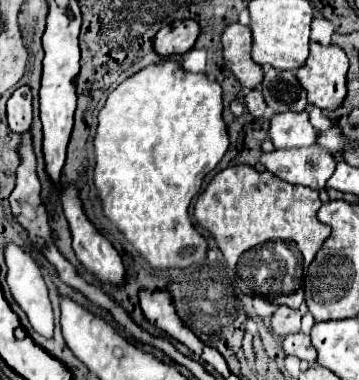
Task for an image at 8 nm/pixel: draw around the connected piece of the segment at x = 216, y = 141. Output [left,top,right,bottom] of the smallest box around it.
[93,57,229,267]

